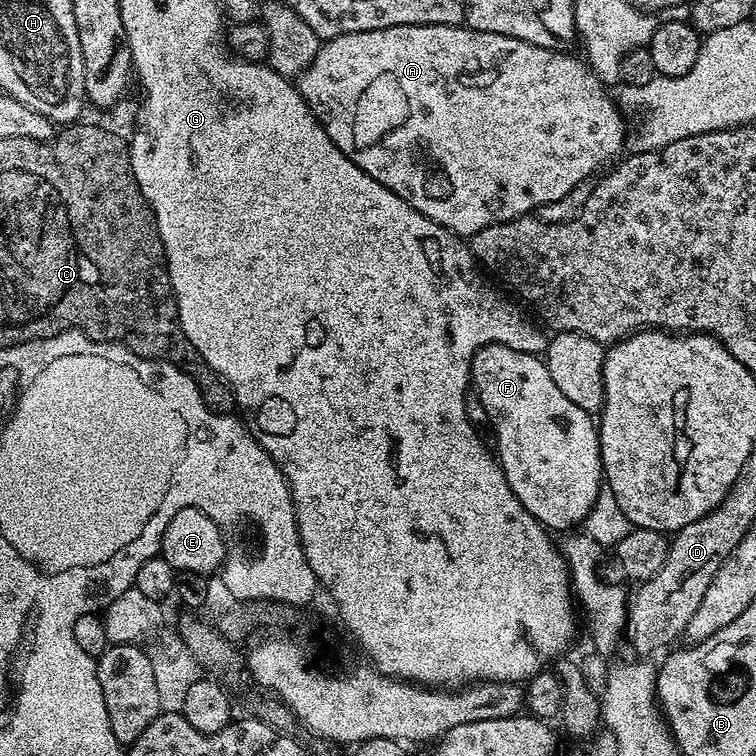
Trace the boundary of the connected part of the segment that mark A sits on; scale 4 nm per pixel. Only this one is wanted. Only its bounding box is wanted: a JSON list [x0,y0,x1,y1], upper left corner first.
[298,24,625,238]

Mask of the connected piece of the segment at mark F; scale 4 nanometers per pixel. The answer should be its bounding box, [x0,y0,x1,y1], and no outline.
[470,344,602,530]

